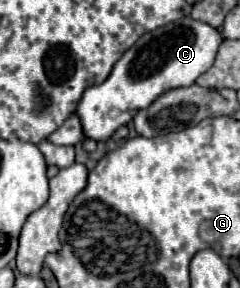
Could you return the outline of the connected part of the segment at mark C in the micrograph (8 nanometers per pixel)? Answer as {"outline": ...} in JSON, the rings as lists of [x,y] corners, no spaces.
{"outline":[[[183,17],[161,29],[145,33],[113,67],[105,83],[85,89],[77,113],[83,121],[87,139],[105,141],[115,129],[127,125],[139,109],[147,109],[161,93],[177,87],[189,87],[215,61],[223,35],[217,27]]]}

